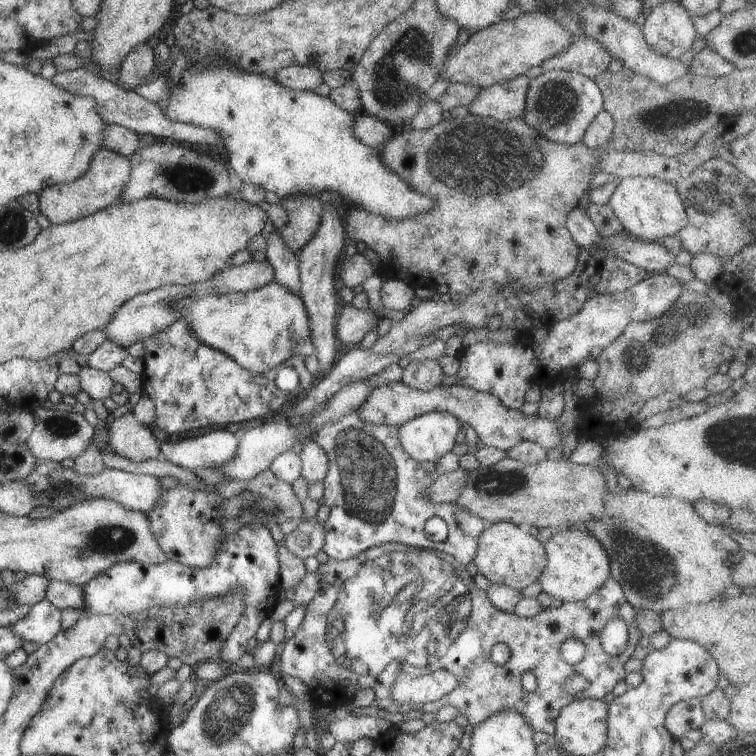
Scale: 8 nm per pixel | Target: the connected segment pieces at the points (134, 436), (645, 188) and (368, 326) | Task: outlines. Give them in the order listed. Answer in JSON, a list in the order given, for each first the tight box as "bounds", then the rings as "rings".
[{"bounds":[106,412,161,462],"rings":[[[133,412],[111,419],[106,440],[110,451],[134,462],[161,458],[160,442],[154,432],[138,422]]]},{"bounds":[609,177,689,242],"rings":[[[658,177],[621,179],[610,197],[609,205],[629,236],[648,242],[661,242],[666,236],[675,235],[689,221],[677,187]]]},{"bounds":[336,304,380,344],"rings":[[[344,304],[336,316],[336,336],[344,344],[358,344],[366,334],[378,326],[380,319],[370,310],[360,310]]]}]

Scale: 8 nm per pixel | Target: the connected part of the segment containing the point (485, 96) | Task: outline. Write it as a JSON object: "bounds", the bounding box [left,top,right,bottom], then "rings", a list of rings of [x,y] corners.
{"bounds":[467,75,530,122],"rings":[[[522,75],[514,80],[483,88],[467,108],[472,115],[502,122],[522,119],[530,81],[526,75]]]}

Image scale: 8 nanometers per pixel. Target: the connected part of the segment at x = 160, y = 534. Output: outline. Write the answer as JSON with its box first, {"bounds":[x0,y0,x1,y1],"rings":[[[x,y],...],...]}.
{"bounds":[146,481,226,568],"rings":[[[180,481],[160,494],[160,498],[154,502],[152,510],[147,512],[146,516],[150,520],[150,530],[156,536],[158,546],[162,548],[168,559],[190,568],[206,568],[214,564],[220,544],[226,538],[224,529],[218,524],[220,502],[222,496],[216,492],[214,486],[192,488]]]}

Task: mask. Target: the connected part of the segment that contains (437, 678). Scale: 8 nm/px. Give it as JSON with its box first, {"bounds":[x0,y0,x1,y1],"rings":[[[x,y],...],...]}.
{"bounds":[414,670,458,703],"rings":[[[446,670],[427,671],[426,674],[414,678],[414,696],[416,703],[431,703],[446,696],[458,686],[458,678]]]}

